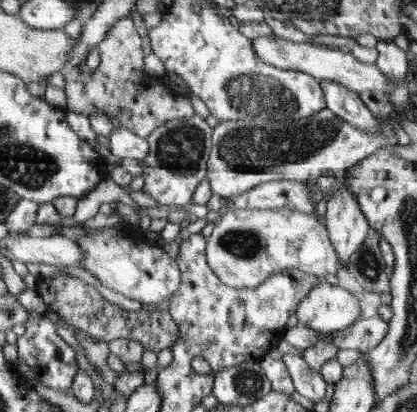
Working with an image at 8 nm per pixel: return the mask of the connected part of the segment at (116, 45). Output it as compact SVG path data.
M124 17L118 23L114 23L114 27L108 31L106 39L99 45L100 63L94 72L85 69L84 73L71 72L68 69L64 73L65 91L68 97L68 105L65 110L80 113L82 115L105 115L115 117L121 125L128 127L130 131L134 131L136 135L148 138L158 127L174 120L183 120L194 116L194 107L192 101L186 96L176 96L176 92L172 90L172 86L164 80L164 77L150 76L146 74L146 65L144 65L144 49L142 44L145 41L138 32L132 17Z

